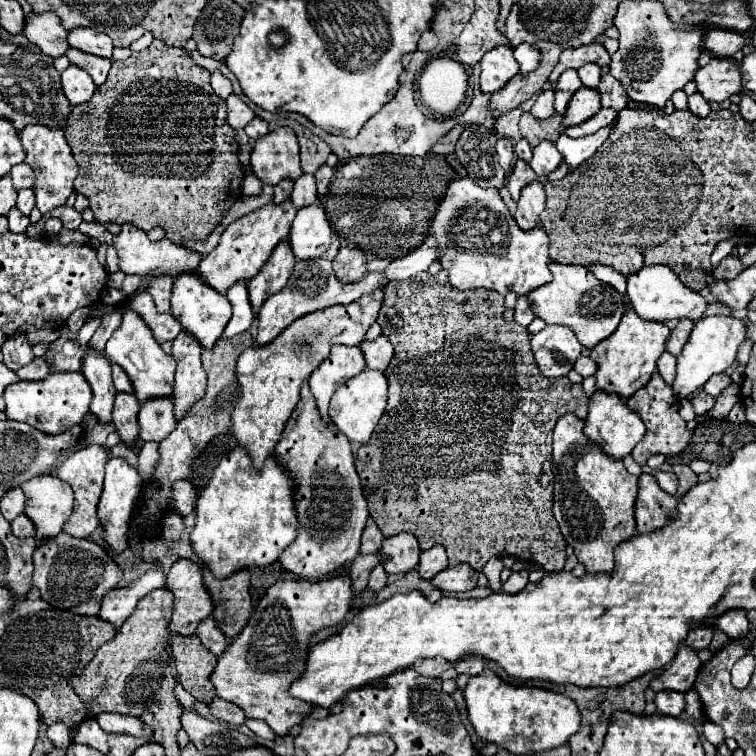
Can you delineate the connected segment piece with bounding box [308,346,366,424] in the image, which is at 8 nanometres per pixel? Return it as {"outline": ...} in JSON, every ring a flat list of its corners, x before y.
{"outline":[[332,346,330,356,320,364,320,368,312,372,308,384,310,388,316,388,318,410,326,424,332,424,328,416,328,404,336,388,352,376,360,374,364,368,366,362,358,346]]}

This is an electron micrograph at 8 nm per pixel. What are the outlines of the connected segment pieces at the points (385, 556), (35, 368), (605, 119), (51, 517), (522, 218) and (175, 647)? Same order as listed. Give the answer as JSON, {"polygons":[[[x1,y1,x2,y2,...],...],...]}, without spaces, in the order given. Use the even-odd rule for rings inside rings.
{"polygons":[[[396,534,384,540,382,550,382,566,388,574,406,574,418,566,420,546,414,534]],[[34,358,28,366,18,370,18,376,20,376,20,380,44,380,52,372,50,366,52,364,46,358]],[[602,108,598,114,594,114,590,120,586,120,584,124,578,124,574,128,566,128,564,132,570,136,570,138,582,138,582,136,588,136,588,134,594,134,598,132,602,126,608,126,614,122,616,118,616,110,614,108]],[[46,474,24,482,22,490,26,494,26,514,36,526,38,542,60,534,64,520,72,514,72,488,60,478]],[[530,182,522,188,520,200,518,200,518,210,514,214,516,222,520,228,528,230,534,228,538,224,538,216,544,210,544,202,546,202,546,194,540,182]],[[172,634,170,638,172,660,176,666,178,682,200,702,210,702,216,692,212,690,210,674,218,662,216,654,212,654,196,634,182,636]]]}

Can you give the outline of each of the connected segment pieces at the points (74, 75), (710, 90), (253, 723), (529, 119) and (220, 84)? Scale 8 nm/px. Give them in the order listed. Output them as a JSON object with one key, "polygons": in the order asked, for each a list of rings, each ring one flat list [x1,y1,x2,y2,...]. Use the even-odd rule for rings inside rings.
{"polygons":[[[70,64,62,72,62,90,64,90,68,102,76,106,76,104,84,104,92,98,94,90,96,90,96,84,92,82,92,76,88,72]],[[712,58,706,66,702,66,696,72,696,84,698,92,706,100,724,102,732,94,742,92,742,76,740,66,734,60,728,58]],[[248,718,245,724,255,735,262,739,272,740,276,737,273,730,262,720]],[[524,112,520,118,520,132,522,136,528,140,528,144,534,148,538,146,542,140,550,140,556,142,556,138,560,136,562,128,562,116,560,114,552,114,546,120,538,120,534,118,530,112]],[[212,72,212,88,220,98,228,98,232,94,232,82,222,72]]]}

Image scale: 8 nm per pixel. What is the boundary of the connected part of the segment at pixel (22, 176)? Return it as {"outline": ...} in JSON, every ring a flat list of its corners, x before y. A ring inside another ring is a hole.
{"outline":[[16,164,12,168,10,176,12,176,12,182,14,182,16,190,32,188,32,184,34,184,34,174,32,174,32,168,28,164]]}

